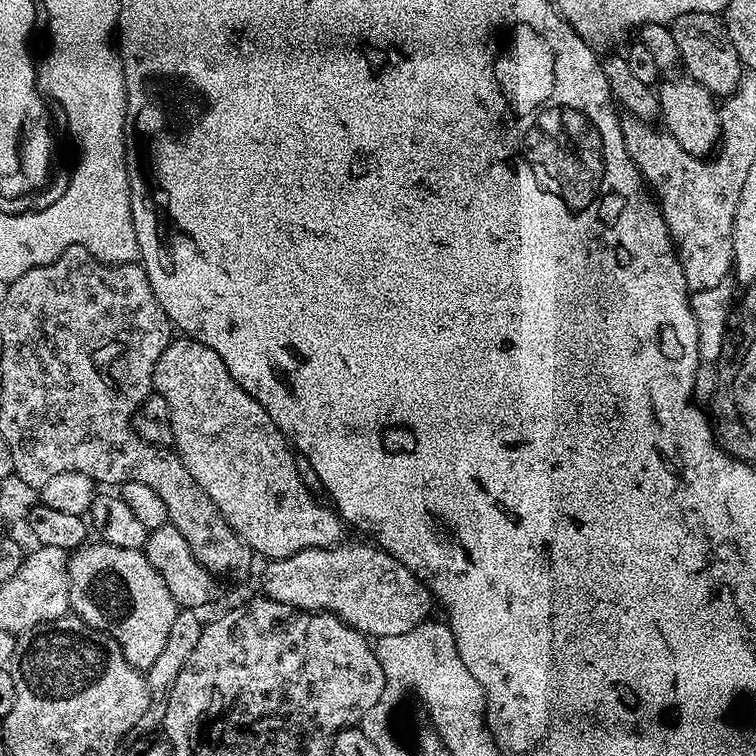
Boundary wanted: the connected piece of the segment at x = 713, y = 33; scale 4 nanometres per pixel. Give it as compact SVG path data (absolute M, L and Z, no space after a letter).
M691 12L673 20L670 27L674 34L674 42L678 42L680 64L688 71L685 73L713 96L727 98L740 84L742 67L723 23L716 16Z

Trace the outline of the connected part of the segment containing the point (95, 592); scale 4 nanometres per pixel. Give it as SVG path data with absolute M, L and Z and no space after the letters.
M103 542L89 543L75 549L68 558L68 603L71 611L92 628L97 628L107 636L113 636L130 666L147 670L154 666L158 654L166 647L166 638L170 638L170 628L178 611L176 600L166 590L162 574L150 566L150 562L140 550L126 550L122 546L110 546Z

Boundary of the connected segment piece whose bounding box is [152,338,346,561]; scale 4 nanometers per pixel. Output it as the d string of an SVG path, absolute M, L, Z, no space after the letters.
M173 338L154 366L152 387L155 395L161 396L170 408L172 444L182 466L190 470L190 478L206 490L222 518L226 518L257 557L264 556L265 561L281 560L298 554L298 550L335 548L345 539L346 528L339 515L327 503L315 504L313 493L298 478L293 449L278 426L274 426L270 414L234 382L230 370L226 370L226 362L210 346L191 338Z

